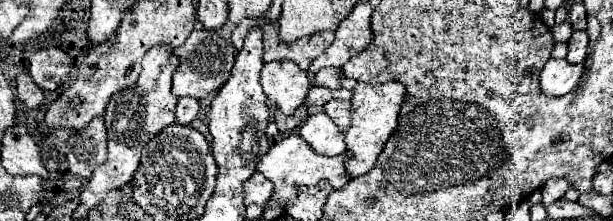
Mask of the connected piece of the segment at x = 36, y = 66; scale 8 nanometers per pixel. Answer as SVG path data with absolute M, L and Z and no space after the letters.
M61 48L37 50L29 60L29 74L43 90L57 90L69 76L73 60Z

